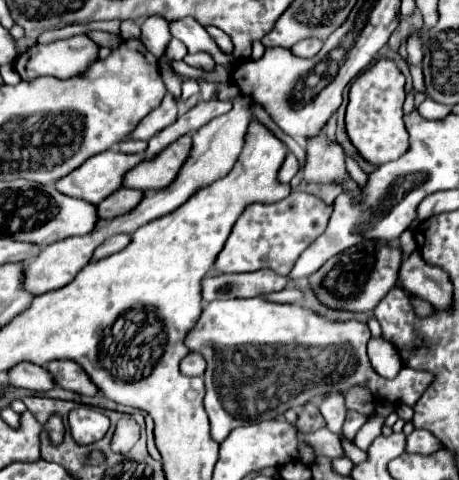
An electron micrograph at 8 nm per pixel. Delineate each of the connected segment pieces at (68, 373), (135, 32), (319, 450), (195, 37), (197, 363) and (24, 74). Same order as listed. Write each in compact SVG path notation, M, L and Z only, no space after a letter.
M51 361L47 365L49 373L57 381L59 387L81 393L81 395L97 395L97 385L83 373L83 367L75 361Z
M123 21L121 39L137 39L137 37L139 37L139 25L135 21Z
M323 427L323 429L315 431L315 433L309 433L309 435L303 435L303 433L301 433L301 439L307 441L309 445L313 445L313 449L315 449L317 455L327 455L327 457L331 457L331 459L343 457L341 435L331 433L327 427Z
M185 17L185 19L179 19L179 21L171 23L171 35L173 35L175 39L183 41L189 53L201 53L201 51L211 53L213 59L215 59L215 63L227 67L229 73L231 73L231 69L233 69L233 65L235 65L235 59L233 59L231 55L221 53L221 49L217 47L215 39L213 39L213 37L207 33L207 29L205 29L203 25L199 25L193 17Z
M191 353L189 357L183 359L181 373L183 375L199 375L201 377L205 373L205 367L207 367L207 363L205 363L203 355L201 353Z
M75 35L69 39L59 39L59 41L51 41L47 45L33 45L27 49L27 53L19 55L17 61L13 63L13 69L21 75L23 81L33 81L37 77L43 75L55 75L59 79L71 79L77 75L83 75L91 63L97 61L97 53L99 53L99 45L93 43L87 35Z

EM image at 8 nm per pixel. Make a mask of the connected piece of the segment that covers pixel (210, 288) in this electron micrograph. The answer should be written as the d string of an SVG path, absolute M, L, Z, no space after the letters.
M259 269L253 273L223 273L203 279L203 301L237 299L237 297L261 297L263 293L275 293L289 285L289 279L277 275L271 269Z

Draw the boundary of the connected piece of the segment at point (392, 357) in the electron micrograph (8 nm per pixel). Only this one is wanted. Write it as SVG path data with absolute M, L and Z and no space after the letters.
M371 337L367 343L367 353L369 353L373 369L385 379L397 377L397 373L403 367L403 361L401 361L395 345L391 345L383 337Z

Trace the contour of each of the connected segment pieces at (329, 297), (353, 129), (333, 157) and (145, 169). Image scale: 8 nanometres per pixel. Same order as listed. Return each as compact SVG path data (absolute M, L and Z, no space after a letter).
M379 239L361 241L359 245L353 245L351 249L337 253L319 271L315 271L309 277L311 289L327 307L351 313L369 313L387 295L387 291L395 287L401 261L403 251L397 243L387 243Z
M381 59L379 63L369 67L351 85L345 117L347 133L357 151L373 165L399 159L409 147L409 135L403 123L403 101L405 101L405 77L397 69L397 65L389 59Z
M325 135L313 137L305 145L307 163L303 167L303 179L315 183L341 183L345 189L355 191L357 183L351 181L345 169L345 153L337 143L331 143Z
M191 135L181 137L179 141L171 143L161 155L153 161L143 161L143 165L131 169L125 175L125 187L131 189L165 189L175 181L183 161L187 161L187 153L191 151Z

